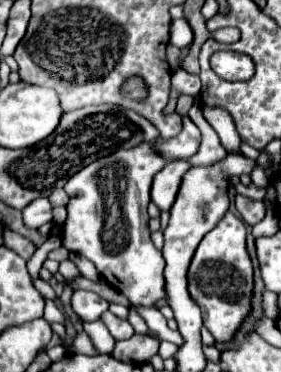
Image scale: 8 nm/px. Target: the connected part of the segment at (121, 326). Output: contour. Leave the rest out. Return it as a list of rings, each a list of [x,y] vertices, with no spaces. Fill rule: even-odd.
[[[104,312],[100,320],[106,324],[106,328],[110,330],[110,334],[112,334],[116,340],[124,340],[124,338],[128,338],[128,336],[134,334],[134,328],[130,326],[130,322],[128,322],[128,320],[120,320],[120,318],[114,316],[112,312]]]

